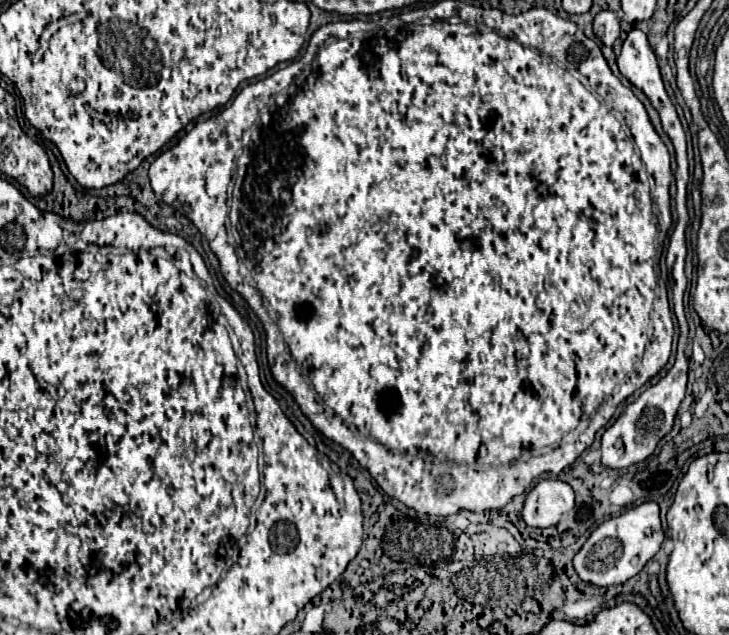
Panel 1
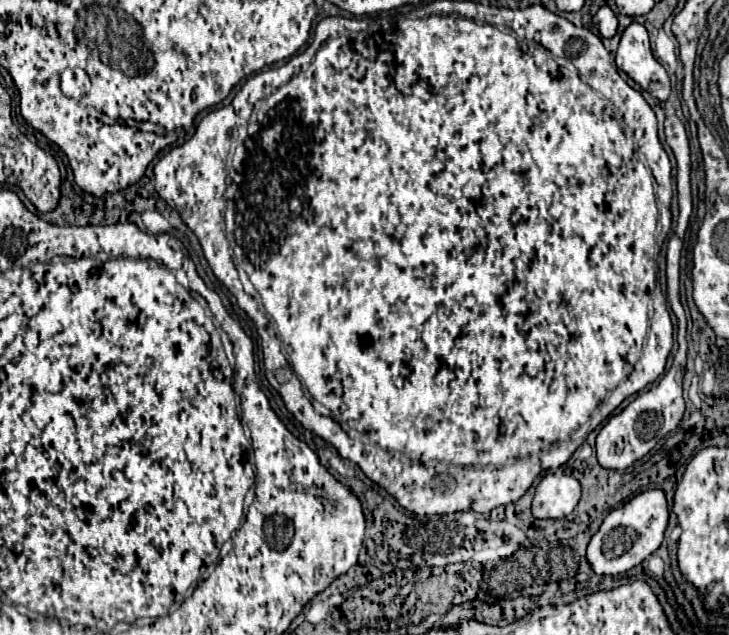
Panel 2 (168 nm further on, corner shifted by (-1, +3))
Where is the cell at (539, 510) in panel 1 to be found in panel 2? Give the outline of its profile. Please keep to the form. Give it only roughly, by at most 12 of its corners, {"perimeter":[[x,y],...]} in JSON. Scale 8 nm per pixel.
{"perimeter":[[548,473],[536,487],[532,515],[562,519],[580,501],[580,483]]}

